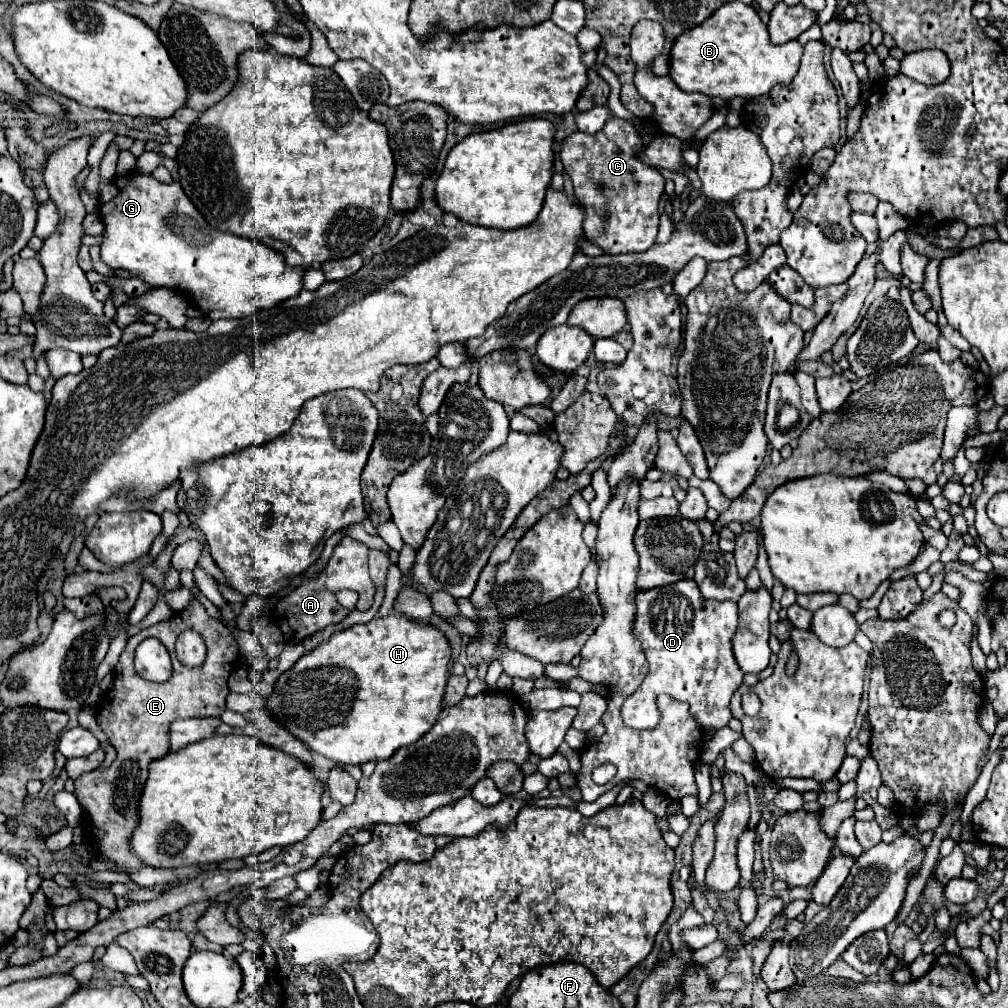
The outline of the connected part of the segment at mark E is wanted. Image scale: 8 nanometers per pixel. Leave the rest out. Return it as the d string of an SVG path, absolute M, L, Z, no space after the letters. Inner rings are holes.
M192 598L190 604L180 612L184 612L184 616L172 616L172 620L158 622L128 640L114 670L114 682L108 690L110 696L108 692L102 694L98 710L98 726L116 748L116 760L106 770L96 770L90 776L82 776L74 782L76 798L88 810L96 828L94 834L100 840L100 852L118 868L136 870L144 866L136 856L132 856L128 842L138 824L138 800L148 778L148 764L168 752L168 728L172 720L220 716L226 710L224 702L230 692L226 680L240 654L238 644L234 636L230 636L228 628L212 618L196 598ZM188 628L198 630L208 646L208 656L202 668L182 666L174 654L174 642L178 634ZM148 636L158 638L170 652L174 672L168 682L148 682L134 670L134 650Z

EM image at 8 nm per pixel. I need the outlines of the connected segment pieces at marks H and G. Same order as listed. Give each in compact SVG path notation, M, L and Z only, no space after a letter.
M398 612L384 618L376 616L368 624L356 624L332 634L330 640L304 654L290 670L280 674L272 694L266 698L266 710L312 752L336 764L388 760L398 748L420 740L434 726L442 710L450 658L450 644L438 628L416 624Z
M128 174L118 176L110 184L100 184L98 192L100 214L104 218L104 242L102 242L102 260L114 270L126 270L130 274L138 274L144 282L156 288L170 288L180 292L188 292L190 302L210 318L246 318L256 314L258 310L272 308L288 298L294 298L304 288L304 274L308 268L288 266L284 256L266 244L258 244L258 240L240 238L230 232L220 232L206 224L204 216L194 208L194 204L184 194L182 186L162 184L152 176L144 174Z

